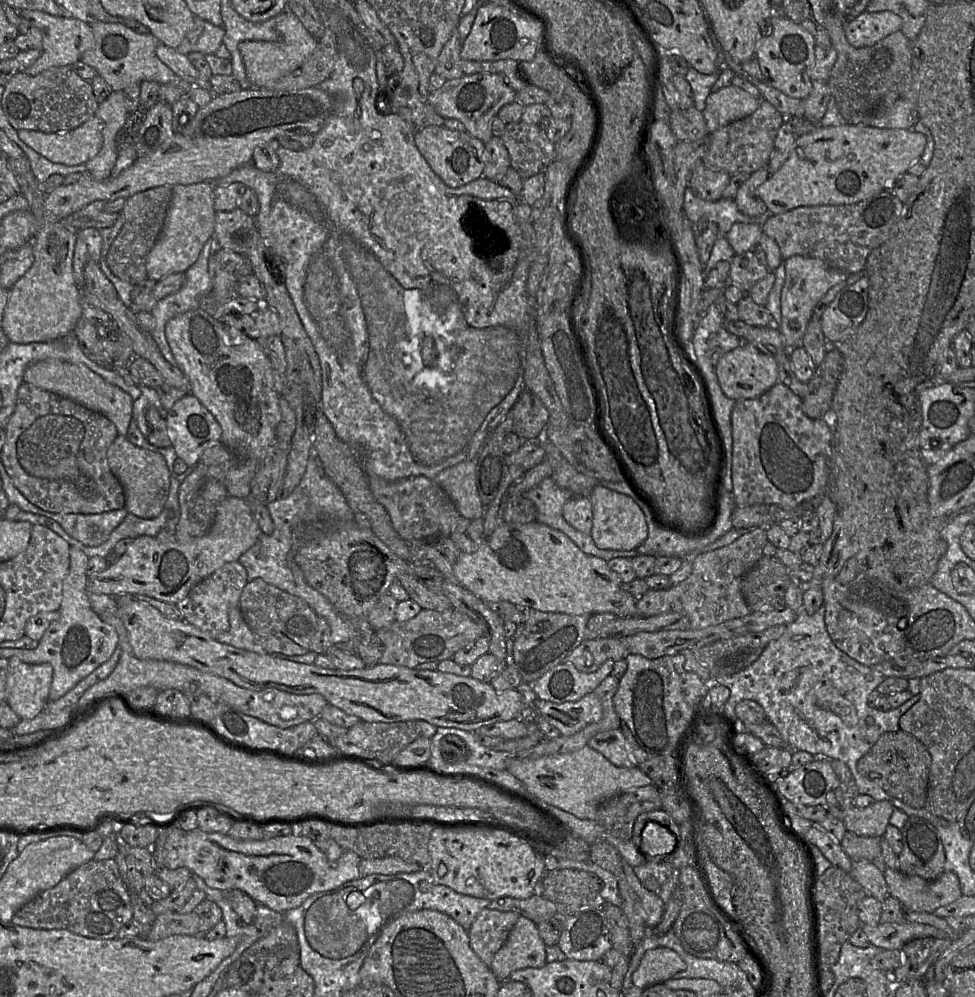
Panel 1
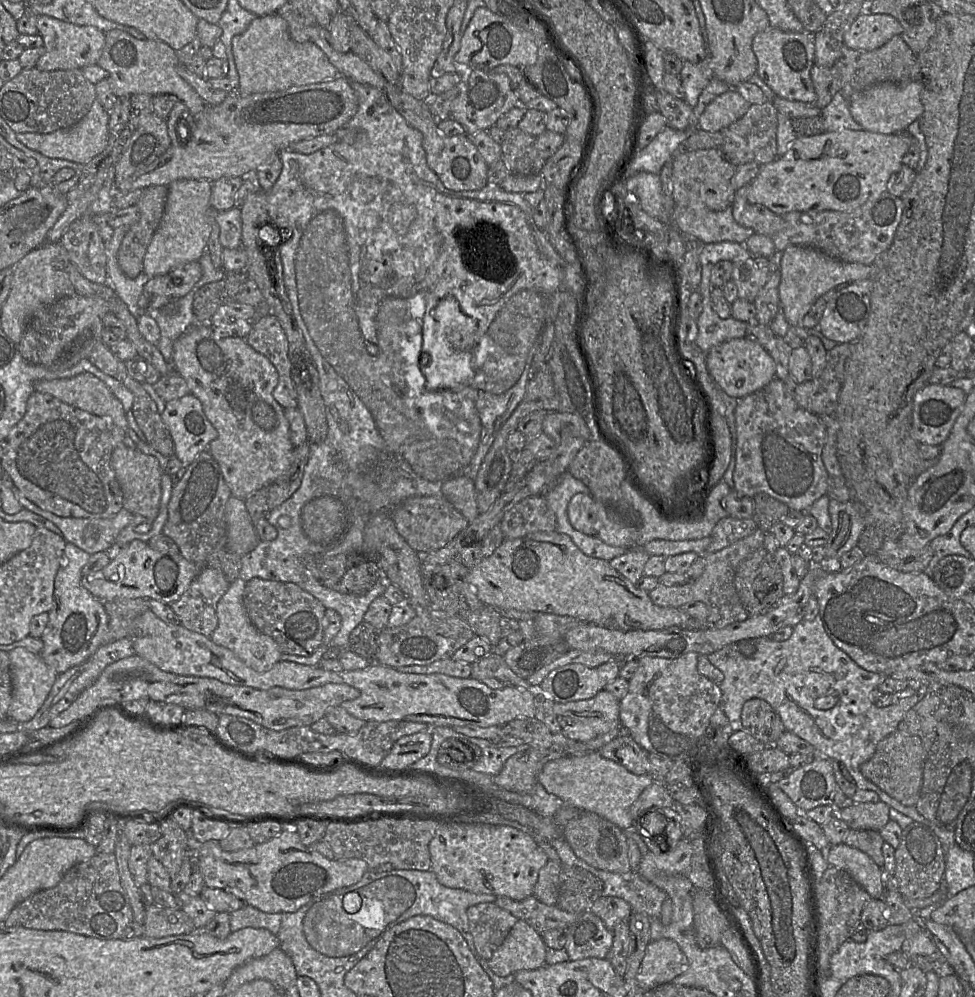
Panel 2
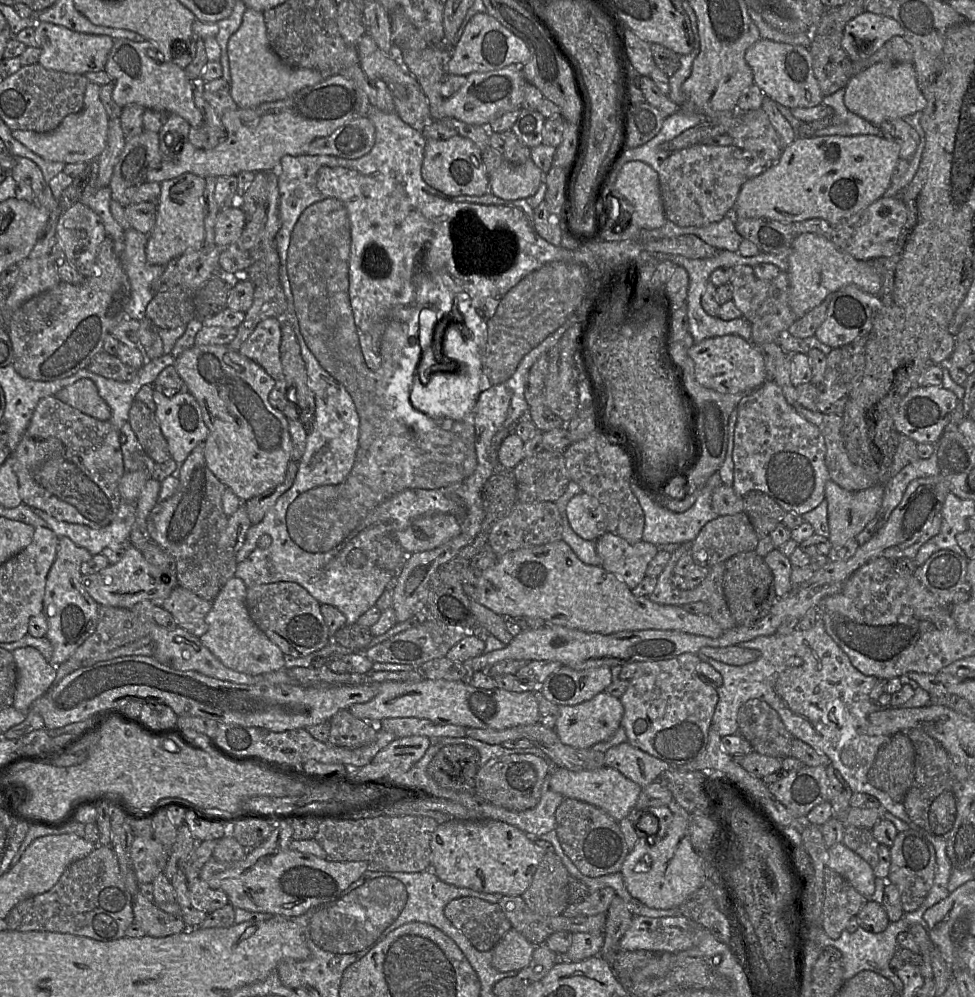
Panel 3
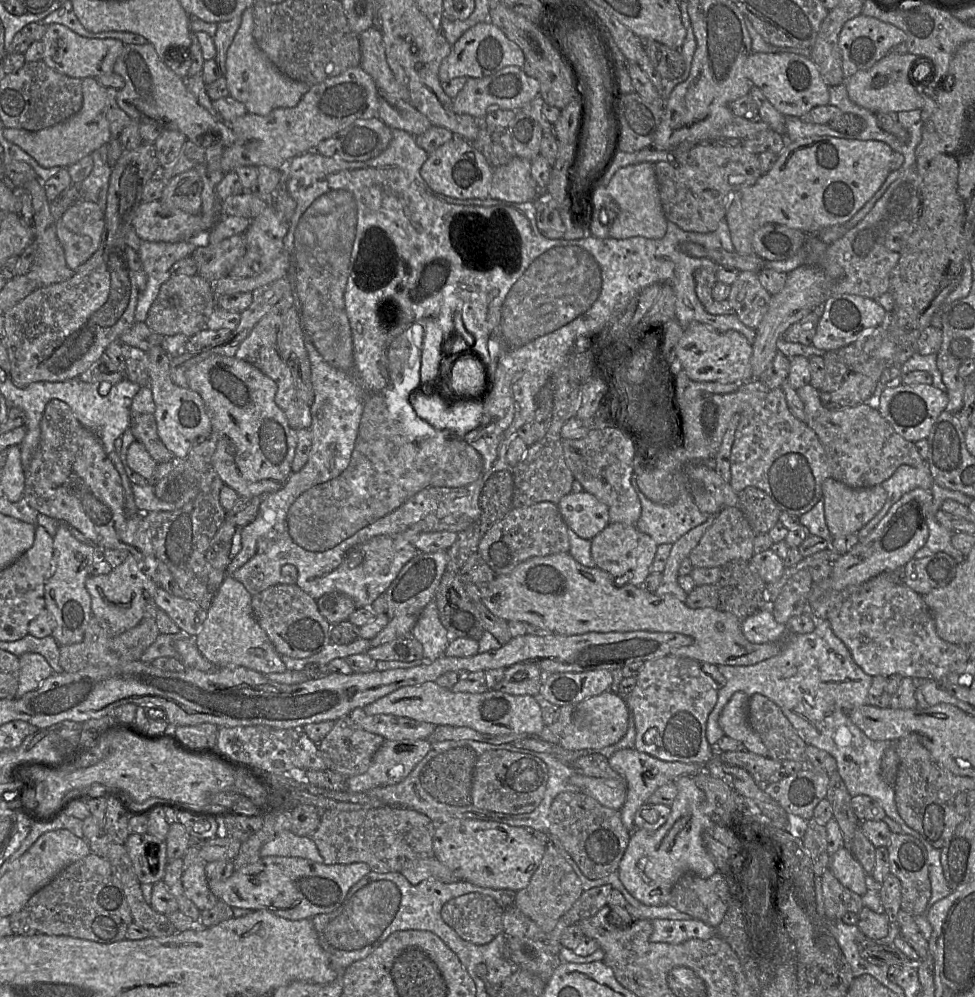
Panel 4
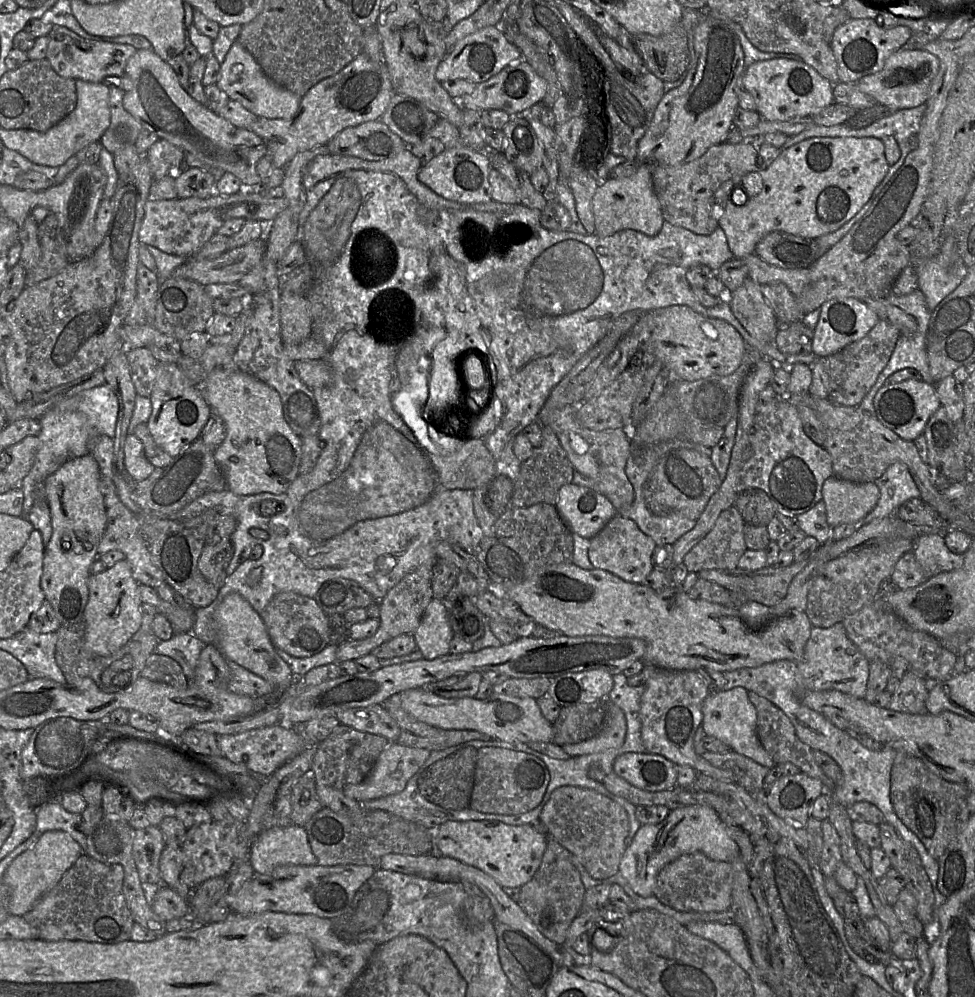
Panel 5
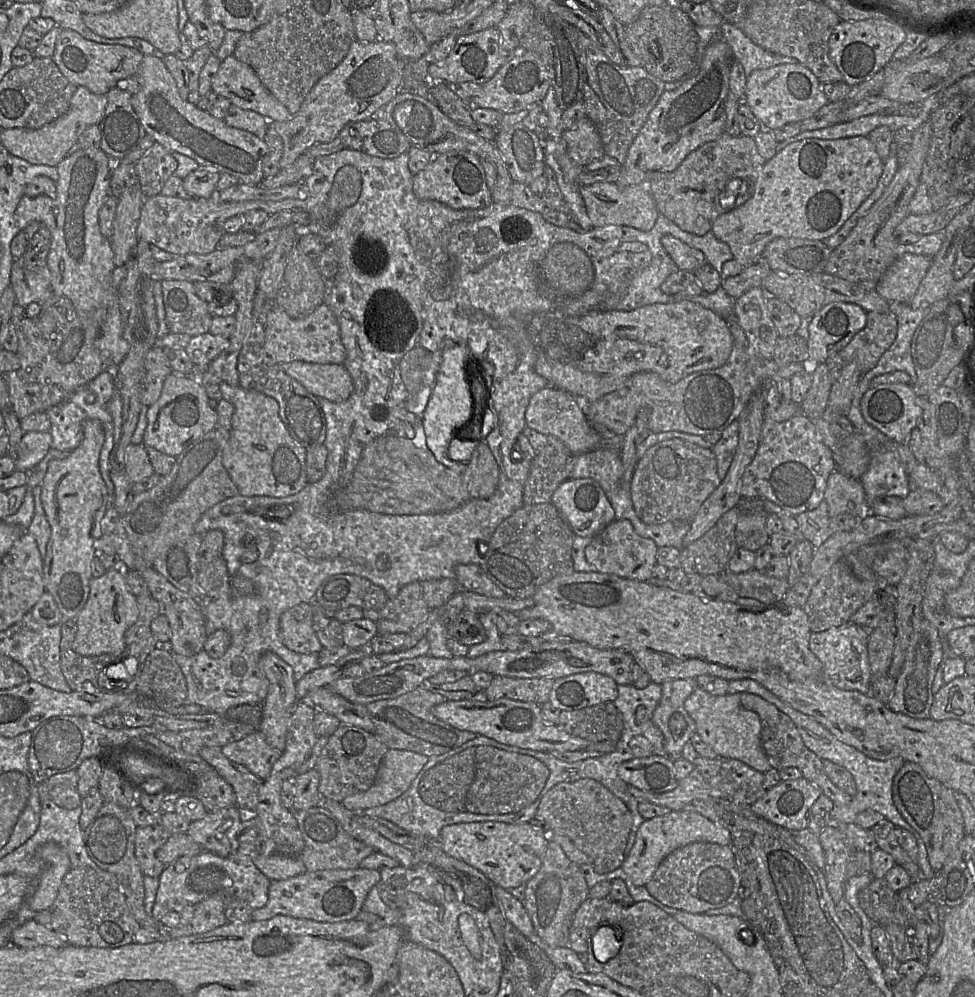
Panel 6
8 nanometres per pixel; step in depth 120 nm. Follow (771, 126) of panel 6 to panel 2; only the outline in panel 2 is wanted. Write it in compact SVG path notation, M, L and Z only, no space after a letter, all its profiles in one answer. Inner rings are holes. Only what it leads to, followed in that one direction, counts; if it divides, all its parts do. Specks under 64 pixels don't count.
M768 26L754 36L752 50L757 59L758 76L777 96L790 101L815 103L816 93L810 75L815 46L810 34L805 31L785 32Z

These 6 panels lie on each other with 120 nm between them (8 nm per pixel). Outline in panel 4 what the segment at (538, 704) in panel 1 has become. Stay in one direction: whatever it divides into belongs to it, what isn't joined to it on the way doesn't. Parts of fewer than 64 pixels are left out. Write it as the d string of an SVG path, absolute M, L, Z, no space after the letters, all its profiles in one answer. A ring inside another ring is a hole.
M610 691L586 698L575 705L572 720L559 746L566 750L600 749L617 743L627 732L629 709L626 701Z

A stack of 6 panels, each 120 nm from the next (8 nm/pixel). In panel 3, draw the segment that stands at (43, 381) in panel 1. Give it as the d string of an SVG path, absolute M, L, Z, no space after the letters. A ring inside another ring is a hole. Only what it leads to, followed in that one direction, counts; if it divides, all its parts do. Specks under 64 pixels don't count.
M82 378L64 387L54 396L71 407L98 420L107 421L110 419L110 407L100 397L94 382L88 378Z

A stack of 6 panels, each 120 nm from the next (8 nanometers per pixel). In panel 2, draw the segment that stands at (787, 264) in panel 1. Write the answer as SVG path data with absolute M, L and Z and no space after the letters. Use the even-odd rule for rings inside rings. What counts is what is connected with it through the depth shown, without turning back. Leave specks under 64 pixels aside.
M790 245L783 251L780 273L779 299L781 310L788 324L797 327L815 301L832 288L842 283L852 283L858 280L871 279L872 281L873 264L844 262L833 259L810 247Z

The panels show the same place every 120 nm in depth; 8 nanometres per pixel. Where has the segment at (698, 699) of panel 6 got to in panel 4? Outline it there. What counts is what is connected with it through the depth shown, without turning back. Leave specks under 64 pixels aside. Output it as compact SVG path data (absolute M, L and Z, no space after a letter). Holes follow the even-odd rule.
M735 692L723 707L718 723L724 735L740 741L745 750L767 757L767 748L747 721L749 700L744 692Z

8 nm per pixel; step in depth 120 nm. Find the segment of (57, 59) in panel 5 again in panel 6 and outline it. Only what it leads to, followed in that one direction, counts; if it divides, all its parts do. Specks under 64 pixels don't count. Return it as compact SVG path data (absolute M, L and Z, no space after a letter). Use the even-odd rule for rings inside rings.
M62 29L52 56L61 73L74 86L85 86L92 93L107 94L119 80L137 76L144 54L123 45L90 41L76 31Z

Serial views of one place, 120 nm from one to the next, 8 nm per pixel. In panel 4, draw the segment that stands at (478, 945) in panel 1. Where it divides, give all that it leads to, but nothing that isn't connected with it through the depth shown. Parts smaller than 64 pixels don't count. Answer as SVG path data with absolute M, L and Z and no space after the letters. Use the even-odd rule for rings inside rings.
M472 892L445 903L441 917L463 940L485 945L503 933L503 910L493 898Z

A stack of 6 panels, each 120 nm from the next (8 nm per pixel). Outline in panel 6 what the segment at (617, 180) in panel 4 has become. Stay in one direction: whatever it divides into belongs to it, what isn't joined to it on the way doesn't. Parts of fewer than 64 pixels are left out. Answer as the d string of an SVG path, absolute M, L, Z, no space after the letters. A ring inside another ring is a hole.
M649 181L628 187L619 187L613 182L597 182L589 186L580 186L579 193L593 228L629 226L640 231L649 231L659 216L649 189Z

